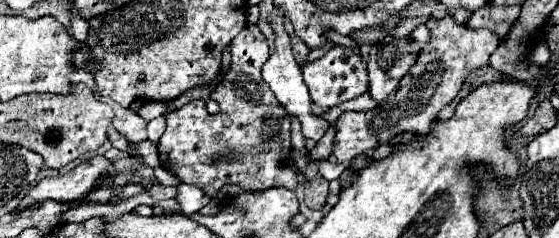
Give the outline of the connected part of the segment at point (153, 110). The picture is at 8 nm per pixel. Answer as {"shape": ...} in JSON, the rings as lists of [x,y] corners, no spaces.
{"shape":[[[148,101],[137,112],[146,122],[162,115],[166,111],[163,102]]]}

